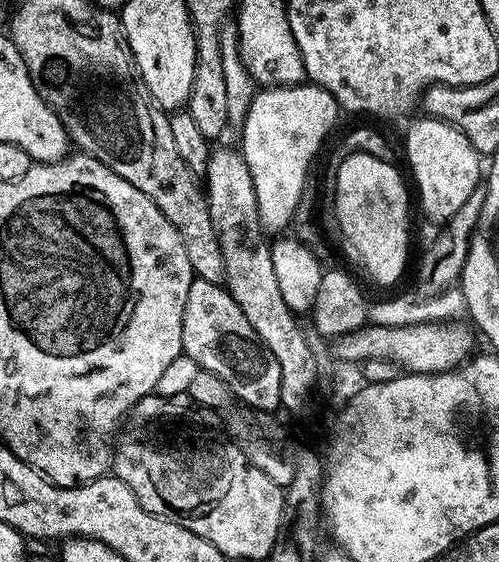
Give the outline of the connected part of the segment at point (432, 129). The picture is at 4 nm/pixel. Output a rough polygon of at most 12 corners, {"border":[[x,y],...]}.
{"border":[[420,116],[407,133],[419,201],[446,223],[481,185],[457,127]]}

